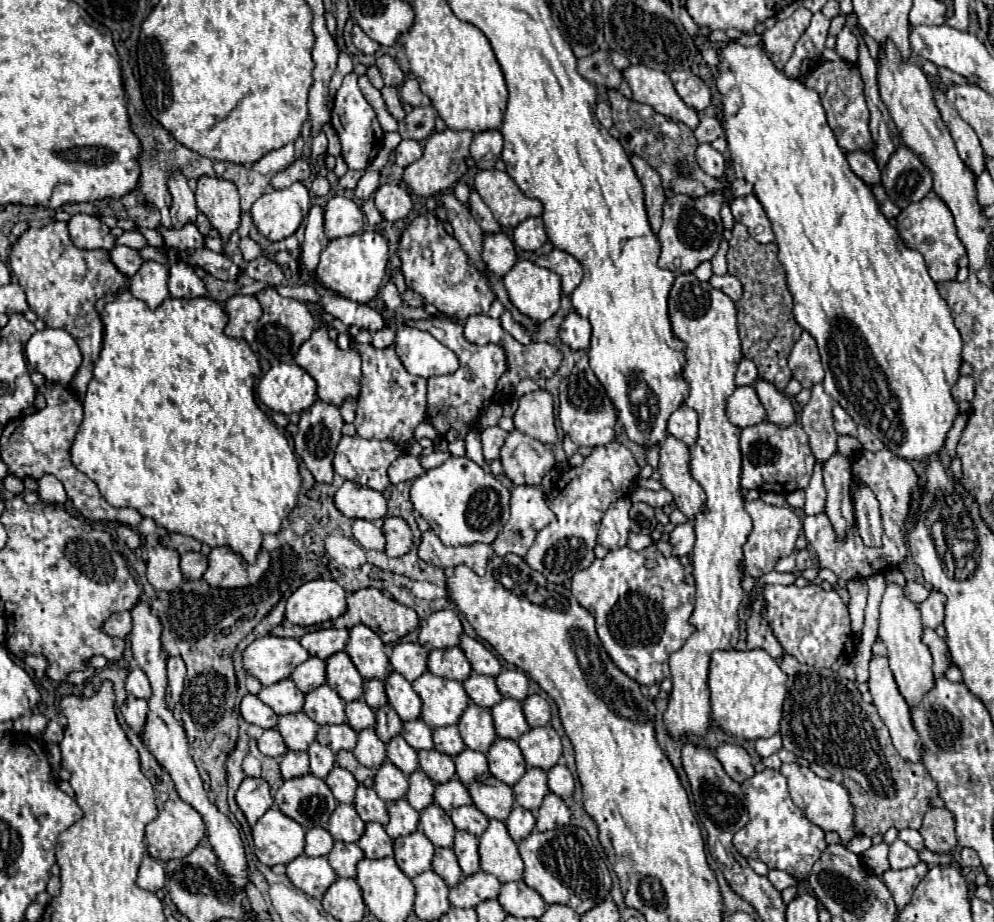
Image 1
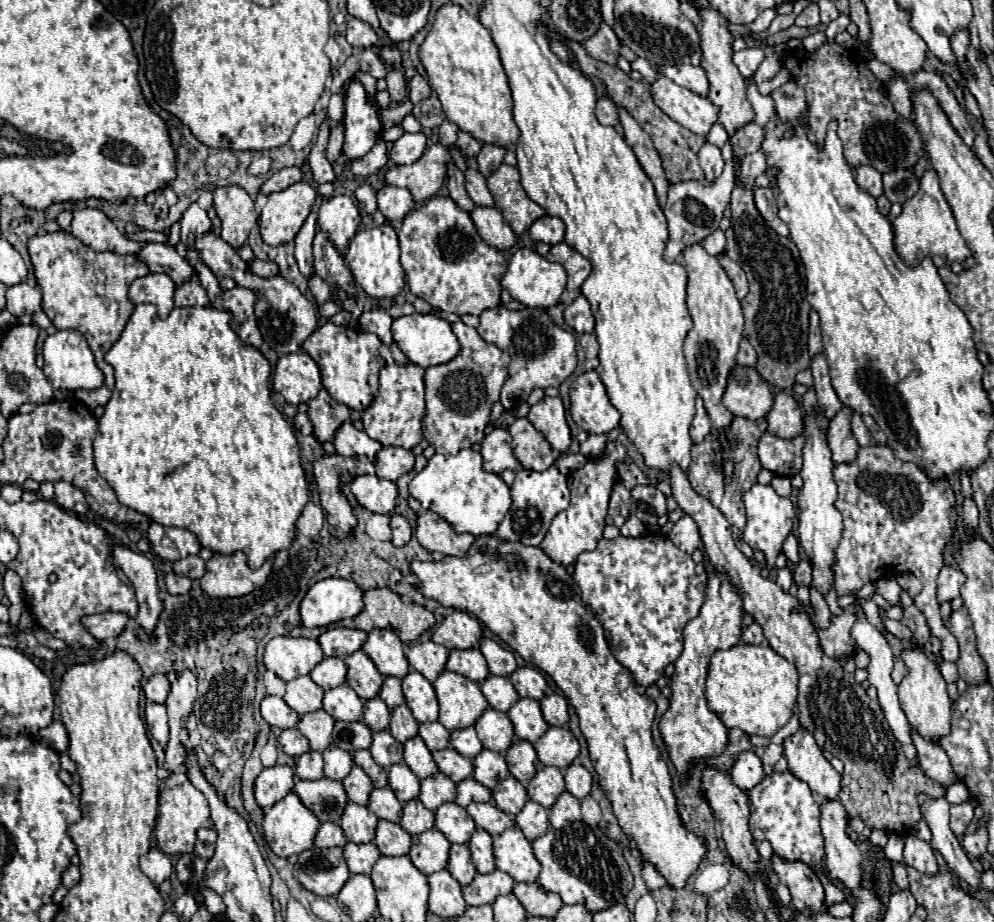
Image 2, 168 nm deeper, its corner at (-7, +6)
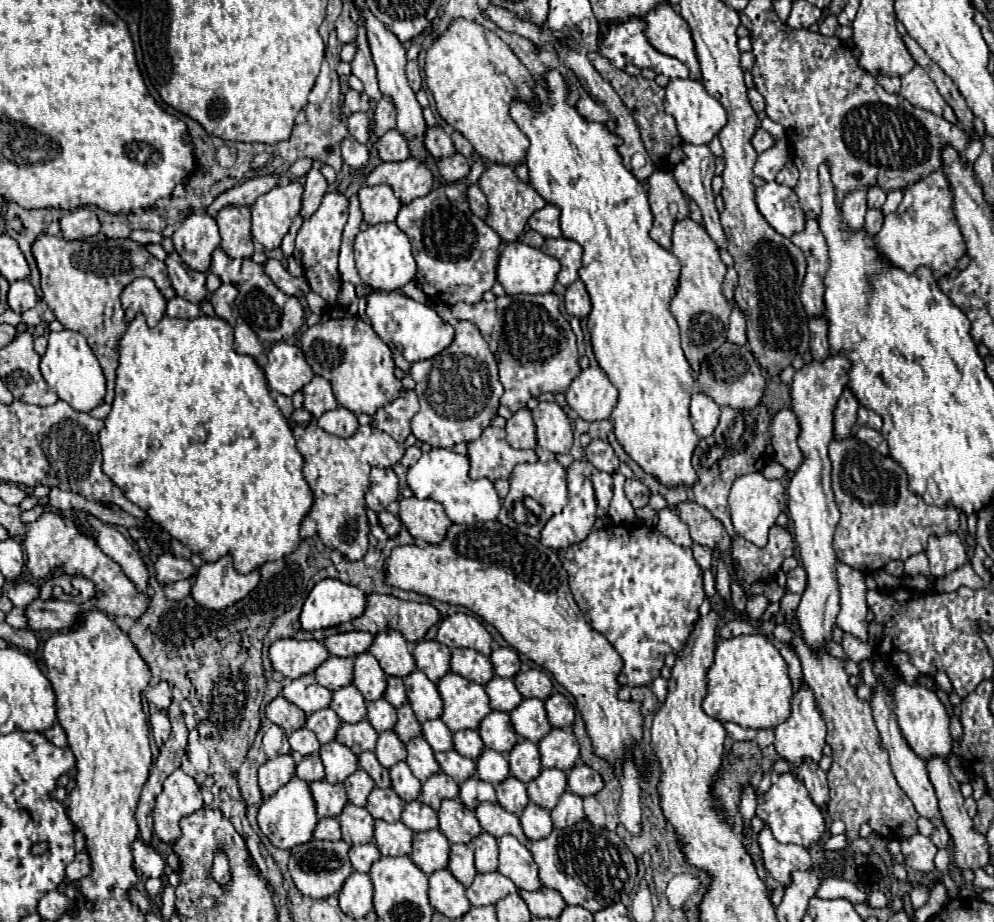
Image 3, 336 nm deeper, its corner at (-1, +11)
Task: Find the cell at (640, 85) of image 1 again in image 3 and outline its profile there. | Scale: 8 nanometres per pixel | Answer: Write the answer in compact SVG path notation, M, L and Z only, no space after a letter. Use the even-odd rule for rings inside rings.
M670 79L664 95L664 111L676 119L676 127L682 141L694 143L694 145L710 143L712 137L718 135L718 131L726 123L724 107L712 95L706 93L700 81L694 81L694 79Z

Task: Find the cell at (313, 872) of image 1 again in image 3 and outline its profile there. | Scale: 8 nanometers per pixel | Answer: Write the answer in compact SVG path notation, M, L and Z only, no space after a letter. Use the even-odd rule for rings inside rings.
M316 839L294 847L288 871L298 891L312 899L326 899L330 895L336 895L342 889L346 877L352 873L352 865L348 861L348 849L350 845L344 841L316 841Z

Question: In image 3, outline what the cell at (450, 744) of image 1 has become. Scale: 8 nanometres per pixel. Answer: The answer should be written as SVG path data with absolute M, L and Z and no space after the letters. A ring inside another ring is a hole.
M462 729L454 733L454 749L468 759L476 759L478 753L482 753L484 743L476 729Z

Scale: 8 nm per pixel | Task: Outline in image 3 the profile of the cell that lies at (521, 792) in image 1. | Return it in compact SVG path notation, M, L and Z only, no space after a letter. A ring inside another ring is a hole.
M542 769L526 787L532 803L552 809L558 803L558 797L566 791L566 773L560 769Z

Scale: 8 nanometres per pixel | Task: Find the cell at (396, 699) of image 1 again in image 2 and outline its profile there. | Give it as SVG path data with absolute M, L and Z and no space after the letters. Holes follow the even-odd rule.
M410 670L408 676L402 678L402 690L406 696L406 704L418 722L438 720L438 702L434 686L420 672Z

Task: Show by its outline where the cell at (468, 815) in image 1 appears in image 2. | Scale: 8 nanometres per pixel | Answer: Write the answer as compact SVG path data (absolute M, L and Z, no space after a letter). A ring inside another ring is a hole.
M472 802L466 812L472 816L472 820L476 822L478 828L484 828L486 832L490 832L492 836L502 834L504 830L508 830L508 826L516 826L514 818L510 818L508 814L504 814L498 806L494 806L492 802L486 804L476 804Z

